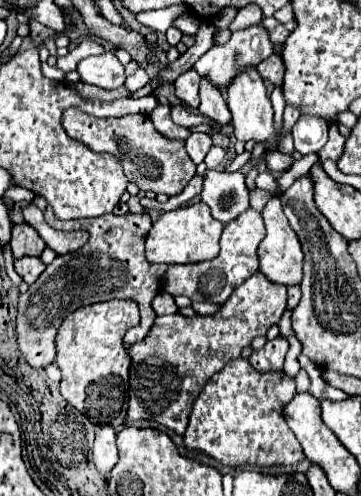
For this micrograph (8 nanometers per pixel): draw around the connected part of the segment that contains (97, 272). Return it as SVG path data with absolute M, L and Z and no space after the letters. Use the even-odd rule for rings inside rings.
M35 196L33 203L39 208L47 208L44 218L50 226L62 231L86 230L90 234L90 240L84 248L72 254L58 256L52 264L46 266L40 278L34 284L30 284L28 292L20 294L16 336L26 362L34 368L46 368L48 364L52 364L56 358L54 338L64 318L78 308L114 298L134 300L140 306L140 324L128 328L128 334L124 334L124 344L144 340L156 318L152 310L152 298L160 292L164 272L168 270L166 264L150 264L144 256L144 240L152 226L150 216L146 212L124 216L104 214L98 218L62 221L54 218L51 206L41 196Z

